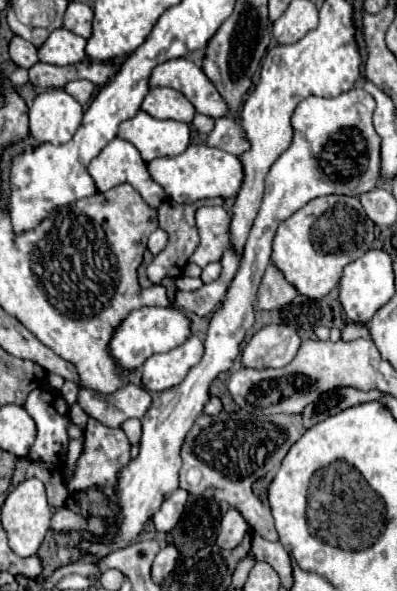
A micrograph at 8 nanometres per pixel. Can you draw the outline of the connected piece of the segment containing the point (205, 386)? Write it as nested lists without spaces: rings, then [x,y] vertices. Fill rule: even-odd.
[[[351,89],[339,97],[307,97],[299,103],[293,115],[293,143],[281,153],[267,175],[267,187],[259,215],[251,227],[249,239],[245,243],[243,259],[235,279],[229,285],[227,297],[221,309],[213,315],[207,337],[203,359],[187,373],[183,383],[155,393],[149,411],[143,417],[143,437],[141,451],[131,459],[117,477],[117,533],[109,539],[81,539],[75,549],[87,559],[97,563],[117,549],[125,549],[135,543],[145,531],[153,515],[161,509],[163,501],[179,487],[181,469],[181,445],[187,431],[193,427],[195,419],[203,413],[209,401],[209,385],[221,373],[233,367],[239,355],[239,345],[245,333],[253,325],[253,299],[265,267],[271,261],[271,243],[277,225],[301,209],[305,203],[319,195],[359,195],[377,187],[381,175],[381,137],[373,129],[371,115],[375,109],[373,97],[365,89]]]

